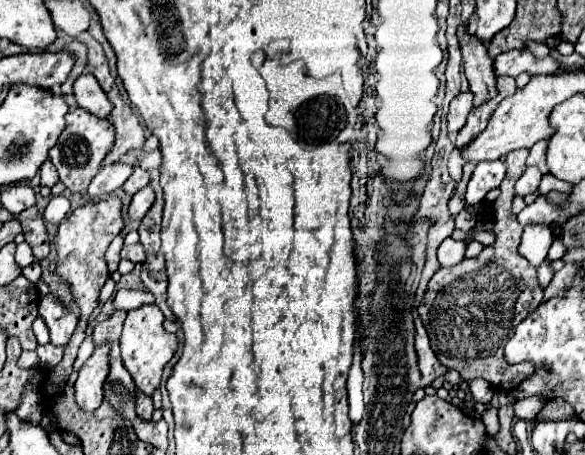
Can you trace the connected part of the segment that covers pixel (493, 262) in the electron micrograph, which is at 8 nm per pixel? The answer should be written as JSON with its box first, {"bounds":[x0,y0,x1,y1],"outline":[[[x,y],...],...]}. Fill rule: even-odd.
{"bounds":[418,150,542,390],"outline":[[[516,150],[506,156],[508,172],[502,186],[499,186],[498,200],[492,206],[492,214],[496,216],[496,244],[484,248],[476,258],[466,258],[452,268],[440,268],[430,280],[426,296],[418,306],[418,314],[428,330],[430,344],[438,360],[446,368],[456,370],[462,380],[470,382],[474,378],[484,378],[498,390],[514,390],[514,386],[524,382],[524,378],[530,378],[534,370],[532,364],[510,368],[504,362],[504,342],[542,302],[536,268],[518,254],[522,226],[512,214],[514,185],[526,170],[526,156],[528,150]]]}

